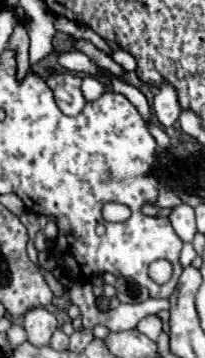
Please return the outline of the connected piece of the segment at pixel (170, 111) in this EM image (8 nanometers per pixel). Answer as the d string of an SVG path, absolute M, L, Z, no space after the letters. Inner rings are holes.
M163 83L157 93L155 93L155 101L153 101L153 111L159 119L159 123L163 127L171 127L181 113L181 105L177 101L177 93L169 83Z

